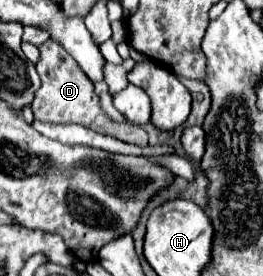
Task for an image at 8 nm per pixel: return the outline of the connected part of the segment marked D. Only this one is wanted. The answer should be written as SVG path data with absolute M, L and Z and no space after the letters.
M53 39L45 41L39 47L40 57L37 63L37 73L41 77L41 87L35 93L35 99L31 103L35 119L49 121L49 123L79 123L93 131L113 135L121 141L133 143L133 145L147 145L147 131L135 123L115 123L111 117L101 109L99 97L93 91L93 81L81 71L77 61Z

